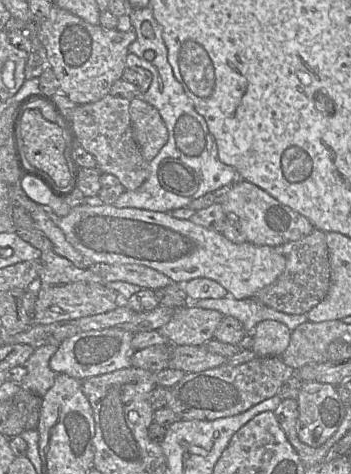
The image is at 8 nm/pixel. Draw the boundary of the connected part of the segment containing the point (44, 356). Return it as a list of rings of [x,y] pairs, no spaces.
[[[46,345],[34,350],[25,363],[27,374],[20,384],[21,389],[41,397],[48,392],[57,376],[49,366],[49,361],[57,348],[53,345]]]

